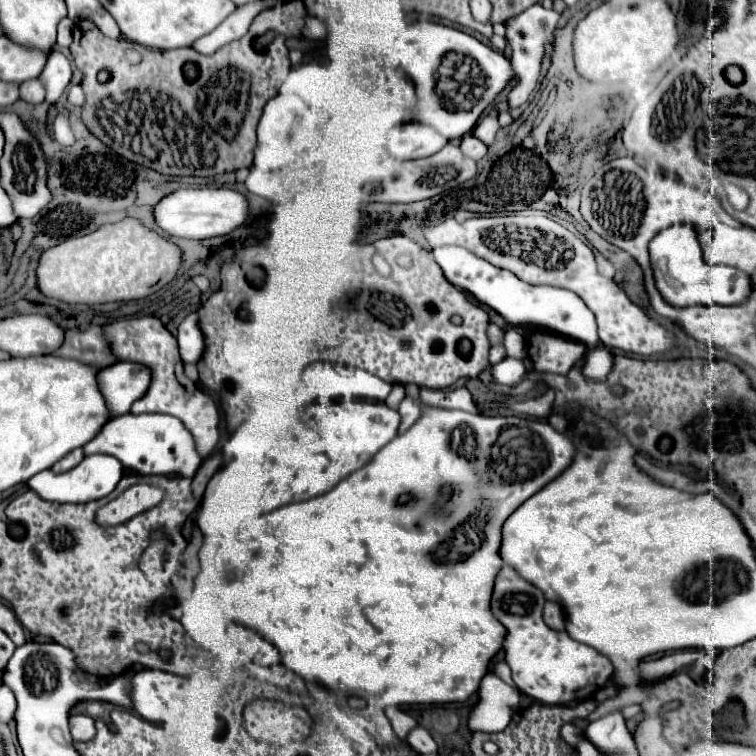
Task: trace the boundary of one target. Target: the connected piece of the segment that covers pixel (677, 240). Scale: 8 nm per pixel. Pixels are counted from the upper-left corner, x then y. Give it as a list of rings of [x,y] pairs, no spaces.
[[[676,224],[658,232],[650,248],[650,262],[656,278],[656,286],[666,302],[672,306],[692,306],[692,304],[742,304],[752,292],[750,274],[738,268],[714,268],[704,262],[702,248],[698,242],[698,232],[692,224]]]

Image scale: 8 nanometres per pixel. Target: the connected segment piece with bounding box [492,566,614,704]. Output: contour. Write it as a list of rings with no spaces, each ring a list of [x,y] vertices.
[[[502,566],[492,594],[492,612],[508,630],[504,652],[506,662],[512,668],[512,678],[522,694],[536,698],[538,702],[568,704],[588,700],[594,696],[596,686],[598,690],[604,688],[614,666],[594,648],[572,640],[564,630],[554,632],[548,628],[542,620],[544,604],[546,598],[540,588],[524,580],[512,566]]]

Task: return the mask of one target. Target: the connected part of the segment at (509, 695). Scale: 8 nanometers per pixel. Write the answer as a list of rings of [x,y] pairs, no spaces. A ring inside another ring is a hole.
[[[488,672],[478,690],[478,704],[468,718],[470,732],[502,732],[512,720],[512,712],[520,708],[520,692]]]

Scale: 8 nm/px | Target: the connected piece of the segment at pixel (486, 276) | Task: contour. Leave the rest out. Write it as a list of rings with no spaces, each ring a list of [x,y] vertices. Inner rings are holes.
[[[438,246],[432,252],[444,276],[454,286],[470,292],[476,300],[496,310],[500,316],[504,316],[508,324],[528,324],[528,326],[548,328],[550,332],[578,340],[586,346],[596,346],[600,342],[598,332],[596,332],[596,318],[578,294],[566,288],[556,288],[556,286],[526,284],[518,280],[512,272],[492,266],[490,262],[478,258],[476,254],[472,254],[470,250],[462,246]]]

